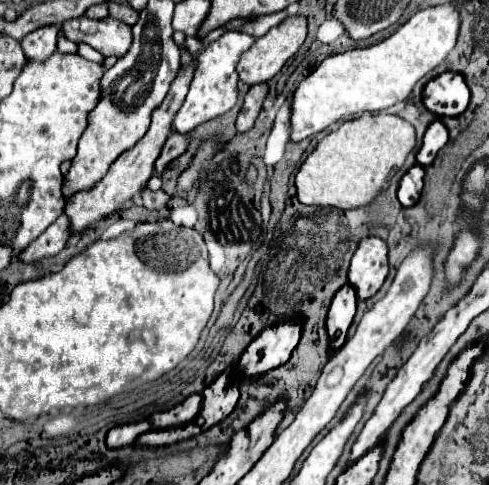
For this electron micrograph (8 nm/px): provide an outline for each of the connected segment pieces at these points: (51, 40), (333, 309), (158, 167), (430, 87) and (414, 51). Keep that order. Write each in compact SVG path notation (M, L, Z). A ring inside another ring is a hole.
M47 25L39 31L29 33L21 39L21 47L27 59L33 61L47 61L57 51L57 27Z
M343 285L335 293L335 299L331 301L327 315L327 333L333 345L341 345L345 341L347 329L355 317L355 309L357 309L355 289L351 285Z
M171 133L169 139L167 139L167 143L165 143L165 147L163 147L163 151L161 151L161 155L159 155L157 161L155 161L155 173L161 175L163 169L167 167L167 163L169 163L171 159L179 157L179 155L187 149L187 143L189 143L189 141L187 141L185 135Z
M445 71L439 77L431 79L423 89L423 103L425 107L443 117L457 117L461 115L469 105L469 87L465 83L465 77L455 71Z
M459 3L417 11L391 37L363 49L349 49L327 57L307 79L299 83L291 103L291 141L303 141L325 131L345 117L375 113L405 101L415 83L441 65L453 51L461 27Z

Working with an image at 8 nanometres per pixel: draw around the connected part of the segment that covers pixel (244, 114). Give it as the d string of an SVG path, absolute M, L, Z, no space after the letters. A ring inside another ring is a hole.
M267 83L253 85L253 87L249 89L249 93L245 95L243 109L241 109L241 113L239 113L237 121L235 121L235 127L237 127L237 131L245 133L245 131L249 131L249 129L253 127L255 119L259 117L261 109L263 109L263 101L265 101L267 93L269 93L269 85L267 85Z

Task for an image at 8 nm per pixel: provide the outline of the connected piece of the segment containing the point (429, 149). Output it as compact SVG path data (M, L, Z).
M433 121L433 123L429 125L425 137L423 137L423 147L421 147L421 151L417 153L419 165L429 167L429 165L435 161L437 153L447 145L447 141L449 141L449 129L447 129L441 121Z

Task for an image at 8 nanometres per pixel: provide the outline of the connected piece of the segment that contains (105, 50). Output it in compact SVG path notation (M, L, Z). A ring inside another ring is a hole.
M113 17L71 19L63 23L63 31L67 39L75 43L89 43L105 57L123 57L123 53L127 53L133 43L131 27Z

